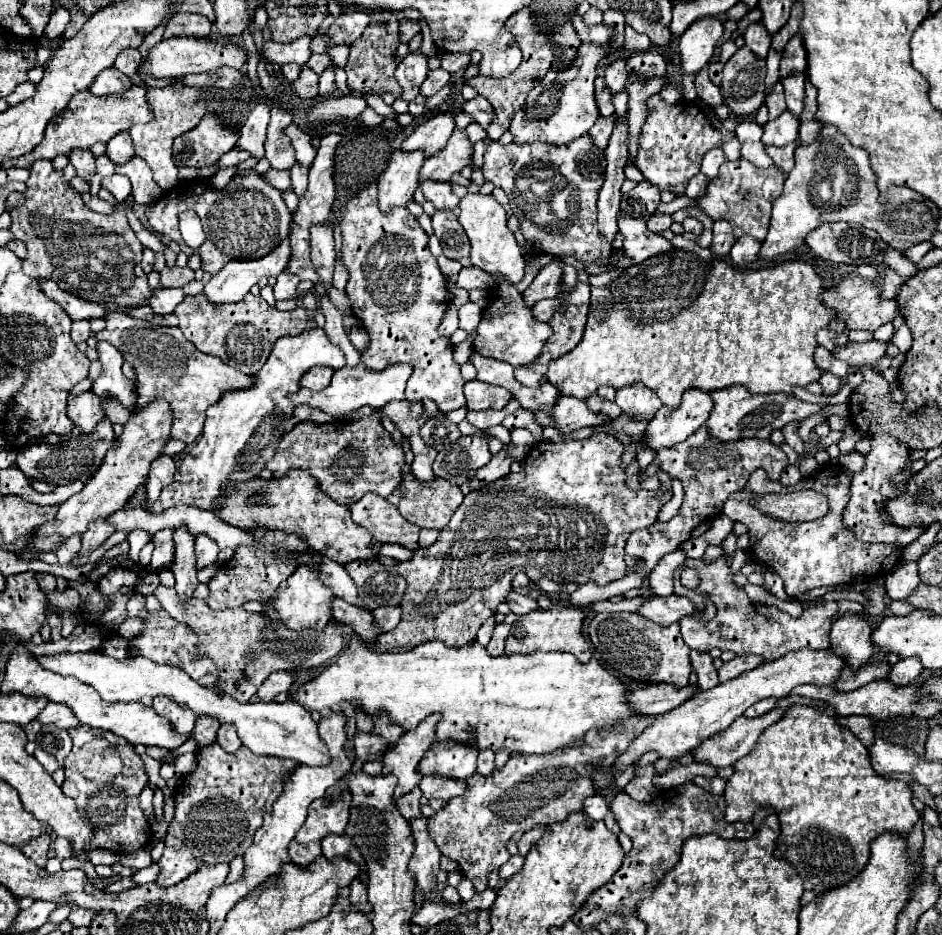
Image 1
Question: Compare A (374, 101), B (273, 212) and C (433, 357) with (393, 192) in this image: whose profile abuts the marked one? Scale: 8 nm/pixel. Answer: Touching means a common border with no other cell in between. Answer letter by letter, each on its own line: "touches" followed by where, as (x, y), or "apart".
A: apart
B: apart
C: touches (380, 206)

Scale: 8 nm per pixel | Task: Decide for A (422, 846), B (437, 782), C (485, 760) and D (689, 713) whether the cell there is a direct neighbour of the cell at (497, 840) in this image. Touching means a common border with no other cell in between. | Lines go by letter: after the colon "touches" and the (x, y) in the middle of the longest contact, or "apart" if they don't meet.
A: touches (433, 839)
B: touches (460, 794)
C: touches (485, 775)
D: touches (606, 770)

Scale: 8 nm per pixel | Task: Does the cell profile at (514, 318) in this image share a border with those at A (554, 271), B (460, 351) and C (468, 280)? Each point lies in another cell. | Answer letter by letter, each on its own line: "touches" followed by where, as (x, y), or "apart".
A: touches (524, 303)
B: touches (473, 340)
C: touches (492, 285)

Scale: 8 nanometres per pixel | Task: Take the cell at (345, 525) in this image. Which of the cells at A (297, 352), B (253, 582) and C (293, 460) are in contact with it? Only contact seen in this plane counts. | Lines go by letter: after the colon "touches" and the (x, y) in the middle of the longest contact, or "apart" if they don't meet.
A: touches (234, 488)
B: touches (285, 531)
C: touches (317, 483)

